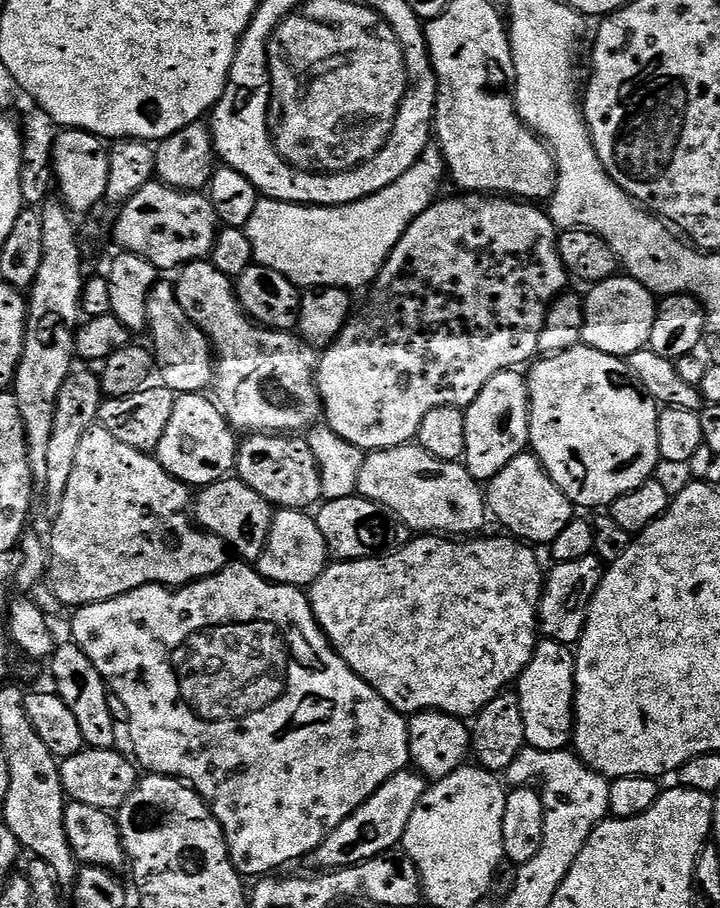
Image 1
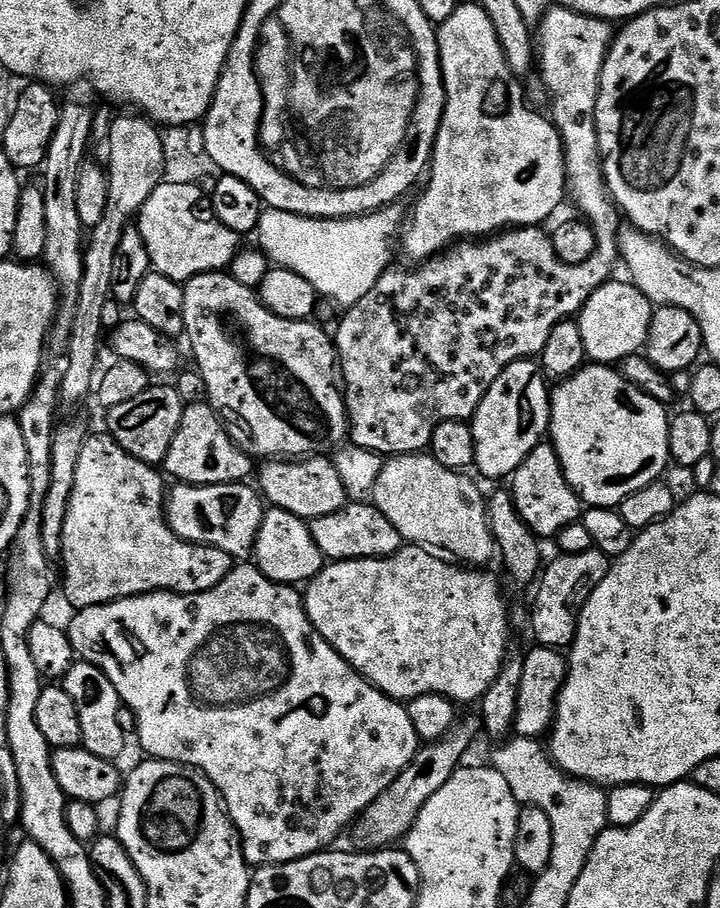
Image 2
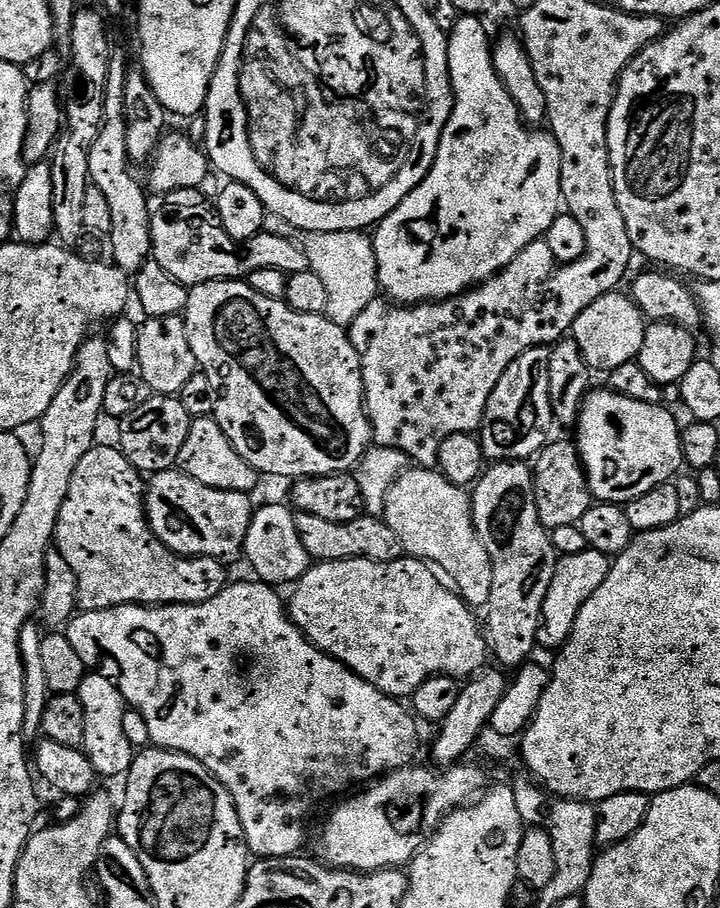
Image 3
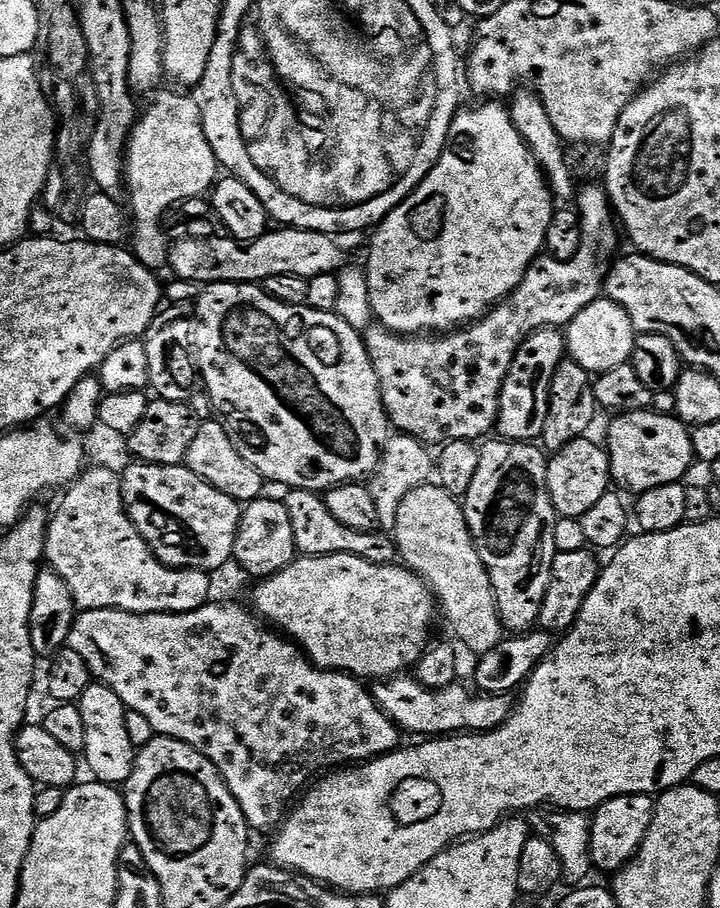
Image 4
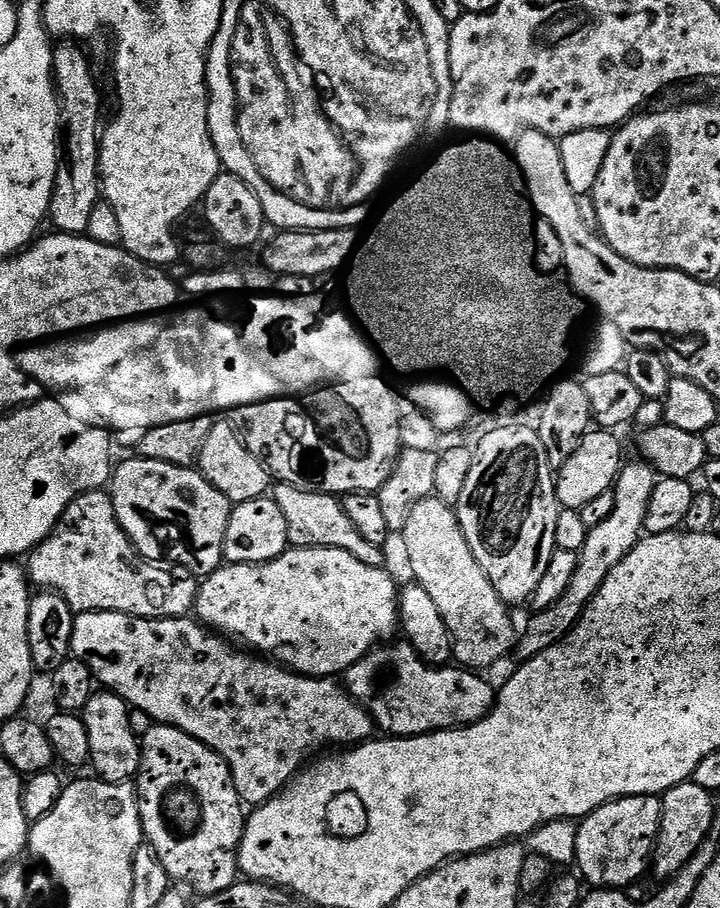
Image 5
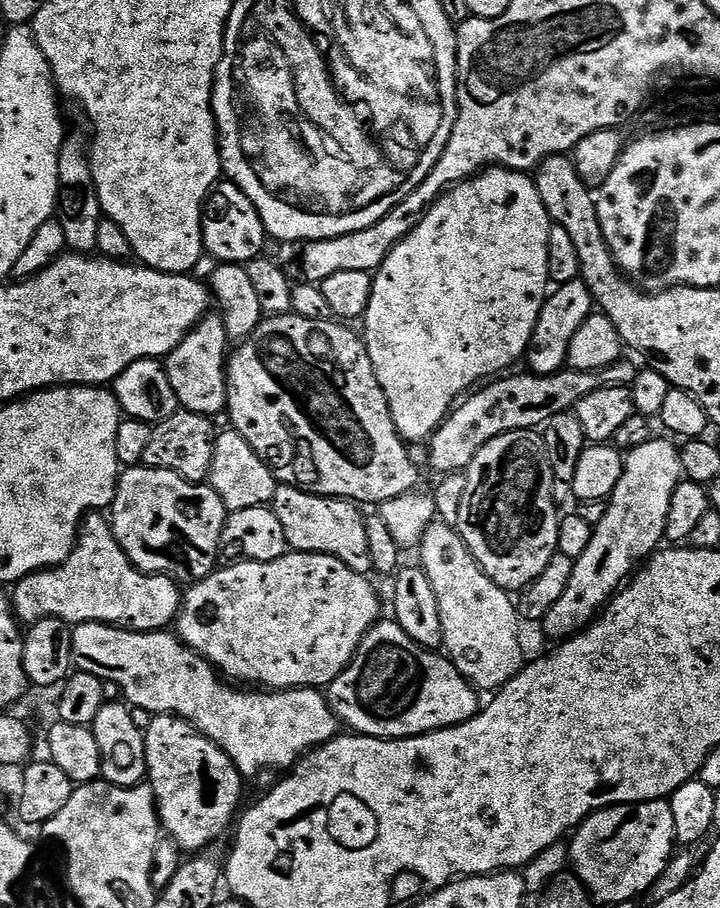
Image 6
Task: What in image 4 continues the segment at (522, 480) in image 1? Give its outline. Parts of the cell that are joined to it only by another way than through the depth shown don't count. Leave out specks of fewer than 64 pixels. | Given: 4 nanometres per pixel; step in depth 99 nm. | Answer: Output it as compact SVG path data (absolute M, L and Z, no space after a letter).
M581 438L562 446L551 453L546 470L546 486L552 499L557 517L565 516L578 520L586 510L590 510L610 490L613 483L612 464L608 453L592 441L592 438Z

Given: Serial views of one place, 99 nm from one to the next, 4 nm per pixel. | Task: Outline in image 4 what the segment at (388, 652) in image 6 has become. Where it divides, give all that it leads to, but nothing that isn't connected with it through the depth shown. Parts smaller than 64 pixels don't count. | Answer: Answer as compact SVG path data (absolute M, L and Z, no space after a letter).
M401 674L385 678L371 689L376 704L397 728L405 733L417 732L420 738L444 738L449 734L493 732L508 721L514 707L513 697L508 694L475 694L468 696L463 683L448 688L423 688L411 675Z

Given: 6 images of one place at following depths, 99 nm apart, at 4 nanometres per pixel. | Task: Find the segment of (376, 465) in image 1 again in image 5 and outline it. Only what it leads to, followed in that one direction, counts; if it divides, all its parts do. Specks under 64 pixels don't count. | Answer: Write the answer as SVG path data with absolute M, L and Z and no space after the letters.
M435 498L419 500L410 510L410 514L405 516L402 531L404 531L404 552L408 555L408 564L412 567L413 574L416 575L413 576L415 583L421 584L426 594L434 598L434 606L444 619L444 625L448 628L448 635L452 640L453 657L465 669L484 670L480 668L488 668L491 664L498 663L511 648L513 651L512 620L508 617L509 605L501 600L494 586L488 581L488 575L478 566L455 511Z

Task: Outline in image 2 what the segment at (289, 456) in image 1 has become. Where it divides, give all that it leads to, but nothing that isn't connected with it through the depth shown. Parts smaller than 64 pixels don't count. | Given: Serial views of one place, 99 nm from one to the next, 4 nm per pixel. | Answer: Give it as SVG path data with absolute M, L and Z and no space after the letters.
M317 454L315 456L309 456L307 458L274 458L265 461L263 464L265 465L261 468L261 470L260 467L258 470L258 476L260 472L260 484L258 483L258 488L261 492L261 495L269 502L269 505L271 507L284 509L290 514L294 514L295 516L297 516L297 518L299 518L300 520L303 520L305 522L311 522L317 520L318 518L326 518L326 514L334 514L338 510L342 510L345 504L349 503L350 497L348 495L348 491L346 490L346 486L342 486L342 478L338 475L338 470L336 469L335 463L333 463L333 461L329 459L327 455Z

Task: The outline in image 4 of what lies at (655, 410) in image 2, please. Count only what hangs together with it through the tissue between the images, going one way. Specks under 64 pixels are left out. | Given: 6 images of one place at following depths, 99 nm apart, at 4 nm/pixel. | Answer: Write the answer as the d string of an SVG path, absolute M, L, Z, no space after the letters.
M653 410L642 412L622 412L615 417L616 420L608 428L608 444L606 451L612 464L613 481L621 489L629 488L632 494L639 494L650 490L654 486L666 486L667 484L681 483L684 475L694 465L692 455L692 434L689 425L683 424L675 415L658 413Z

